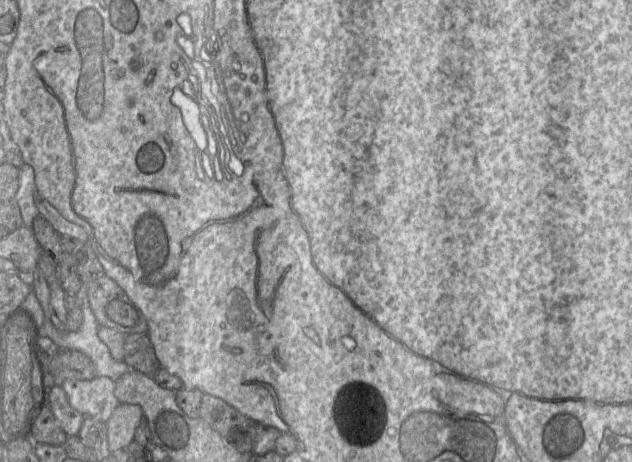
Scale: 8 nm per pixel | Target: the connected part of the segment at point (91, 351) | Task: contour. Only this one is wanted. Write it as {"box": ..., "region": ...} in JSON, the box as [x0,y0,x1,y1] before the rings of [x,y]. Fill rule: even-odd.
{"box":[40,304,131,381],"region":[[[82,304],[83,323],[76,332],[59,331],[54,327],[51,319],[46,319],[40,327],[41,337],[50,338],[59,350],[75,350],[86,354],[93,362],[96,377],[109,377],[116,381],[121,376],[131,371],[124,361],[115,360],[106,344],[99,336],[98,329],[101,327],[90,304]]]}

